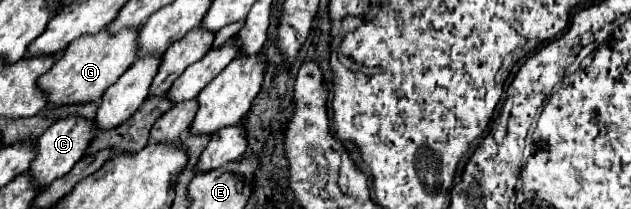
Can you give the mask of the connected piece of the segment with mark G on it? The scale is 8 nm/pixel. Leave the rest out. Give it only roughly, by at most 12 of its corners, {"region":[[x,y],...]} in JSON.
{"region":[[136,28],[76,38],[38,80],[90,102],[136,60]]}

